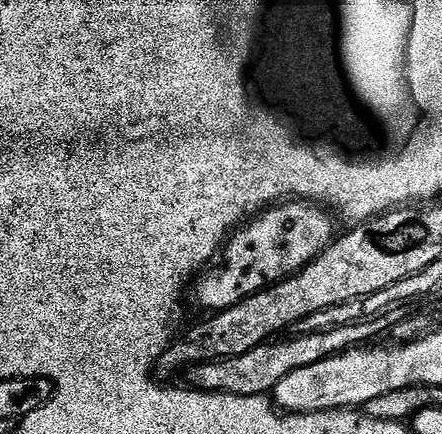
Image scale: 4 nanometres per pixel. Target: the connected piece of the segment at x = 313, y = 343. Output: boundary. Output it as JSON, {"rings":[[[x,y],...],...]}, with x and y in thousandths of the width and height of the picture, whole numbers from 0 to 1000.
{"rings":[[[889,707],[855,730],[808,740],[803,749],[776,749],[717,767],[679,767],[654,786],[624,781],[613,790],[586,795],[575,809],[557,809],[557,818],[523,823],[509,832],[468,832],[455,841],[432,843],[423,853],[423,885],[437,899],[455,906],[527,906],[529,910],[584,910],[595,915],[613,908],[615,896],[656,855],[674,855],[674,846],[701,846],[701,836],[719,836],[740,823],[753,823],[758,813],[776,813],[799,800],[821,797],[839,776],[857,767],[876,770],[887,751],[912,740],[919,721],[912,710]]]}

